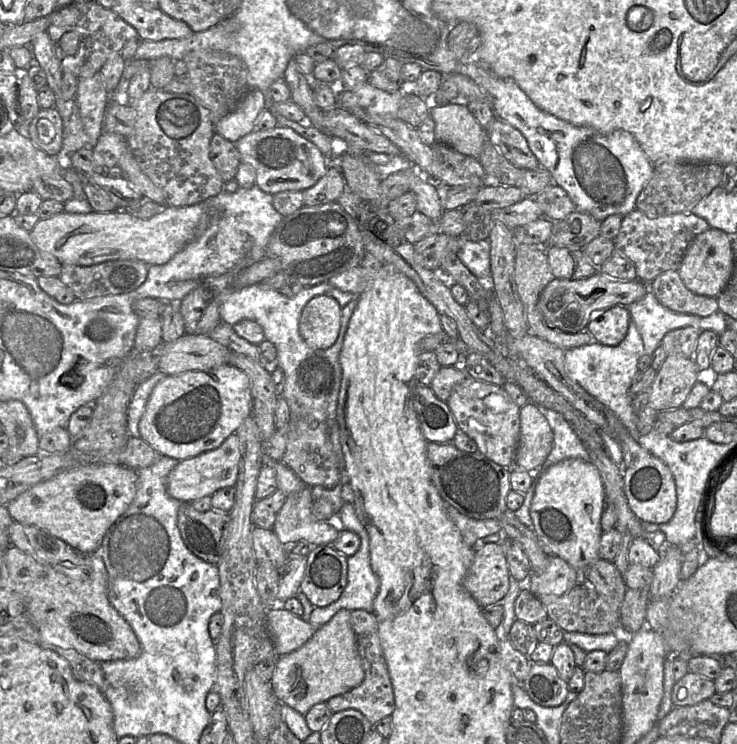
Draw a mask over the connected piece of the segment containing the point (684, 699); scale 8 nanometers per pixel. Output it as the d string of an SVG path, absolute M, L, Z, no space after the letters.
M688 672L674 684L674 707L692 706L710 699L716 693L714 681L700 674Z

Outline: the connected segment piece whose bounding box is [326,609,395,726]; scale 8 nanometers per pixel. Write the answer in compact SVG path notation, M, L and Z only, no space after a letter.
M356 609L351 611L351 625L356 635L365 676L360 685L330 698L326 704L333 713L346 709L358 710L374 726L382 718L391 716L395 707L393 687L379 638L378 621L373 612Z

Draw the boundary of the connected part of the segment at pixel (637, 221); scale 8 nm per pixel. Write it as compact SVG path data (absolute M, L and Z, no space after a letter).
M637 208L623 217L615 248L634 264L637 279L650 284L660 274L678 271L682 259L694 238L710 228L707 221L692 212L650 218Z

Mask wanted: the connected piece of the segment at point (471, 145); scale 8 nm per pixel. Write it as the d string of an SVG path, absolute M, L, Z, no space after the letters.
M431 102L430 116L435 122L437 142L479 159L488 136L467 105L453 102L438 105Z

